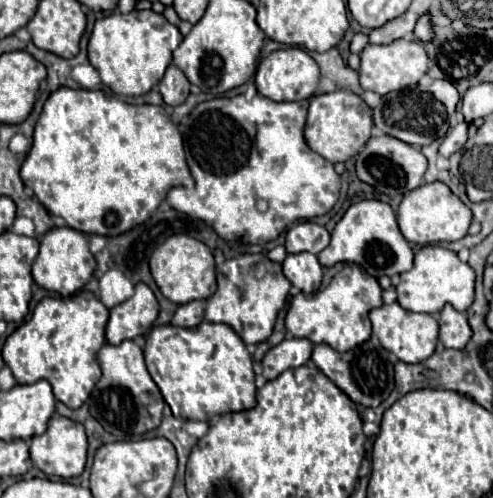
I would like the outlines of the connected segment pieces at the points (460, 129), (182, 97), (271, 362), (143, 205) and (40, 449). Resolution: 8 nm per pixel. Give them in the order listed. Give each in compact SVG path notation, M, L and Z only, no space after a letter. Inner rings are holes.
M461 122L448 131L439 146L439 154L449 158L453 152L461 150L463 144L467 142L467 124Z
M171 64L163 76L163 80L159 82L159 92L165 100L165 104L169 106L177 106L177 104L183 104L189 96L189 80L185 78L185 74L175 66Z
M285 338L273 346L261 360L265 380L277 378L283 370L303 366L311 358L313 344L305 338Z
M61 86L55 90L35 124L33 146L21 166L21 178L49 214L61 216L67 226L83 234L119 236L131 224L147 220L165 200L173 186L193 188L193 176L185 162L183 138L169 120L163 106L135 106L109 97L102 90L73 89Z
M53 414L47 430L39 436L33 436L29 442L29 452L31 452L31 460L33 464L43 470L45 474L51 476L59 476L59 478L73 478L79 476L85 468L85 460L87 460L87 436L85 436L85 428L79 422L73 422L65 416Z

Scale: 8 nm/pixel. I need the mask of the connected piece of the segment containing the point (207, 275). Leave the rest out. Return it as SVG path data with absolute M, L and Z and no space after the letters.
M186 233L169 236L163 244L158 245L149 258L149 267L161 294L175 304L205 300L217 288L215 260L213 260L211 250L203 242L191 238L191 235Z

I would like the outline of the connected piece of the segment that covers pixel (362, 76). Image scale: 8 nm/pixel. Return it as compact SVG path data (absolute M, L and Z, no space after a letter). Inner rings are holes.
M399 38L389 44L367 44L365 50L361 52L361 68L359 68L359 80L363 90L373 90L381 96L401 90L405 86L415 86L423 74L427 72L429 66L429 56L425 48L409 38Z

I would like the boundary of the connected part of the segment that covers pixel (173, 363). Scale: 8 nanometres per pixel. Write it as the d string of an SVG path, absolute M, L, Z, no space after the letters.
M201 322L195 328L155 326L143 348L147 370L175 417L211 420L215 414L247 410L255 404L253 360L243 340L227 324Z

